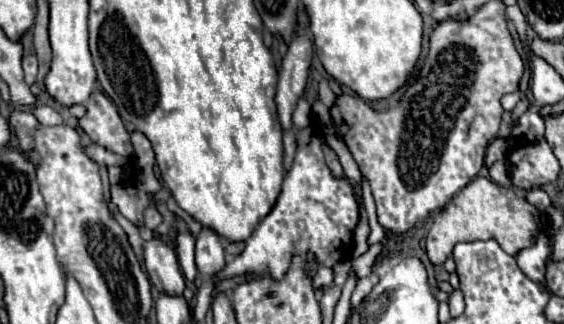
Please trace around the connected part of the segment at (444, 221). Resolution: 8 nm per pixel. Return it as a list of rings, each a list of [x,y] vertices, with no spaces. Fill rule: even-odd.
[[[478,176],[434,216],[426,236],[426,254],[432,264],[444,264],[444,260],[452,254],[454,244],[494,238],[504,252],[516,256],[520,250],[530,248],[536,242],[536,230],[540,230],[540,212],[528,204],[522,194],[516,194],[514,188],[500,186],[490,178]]]

